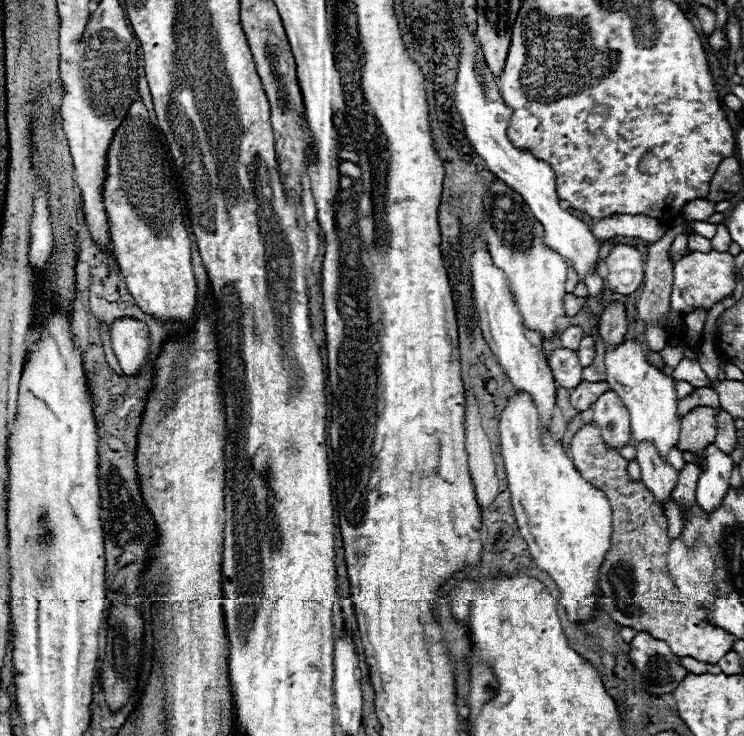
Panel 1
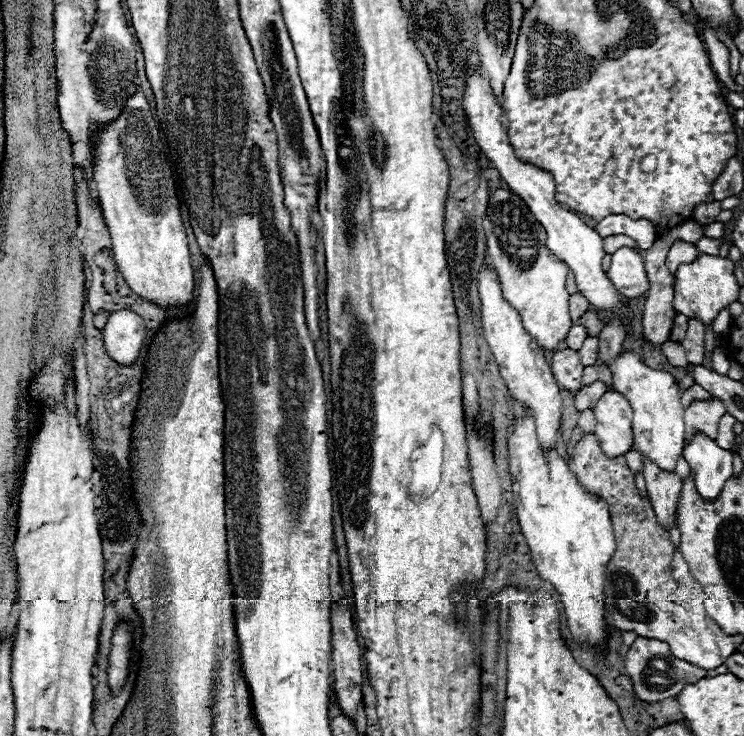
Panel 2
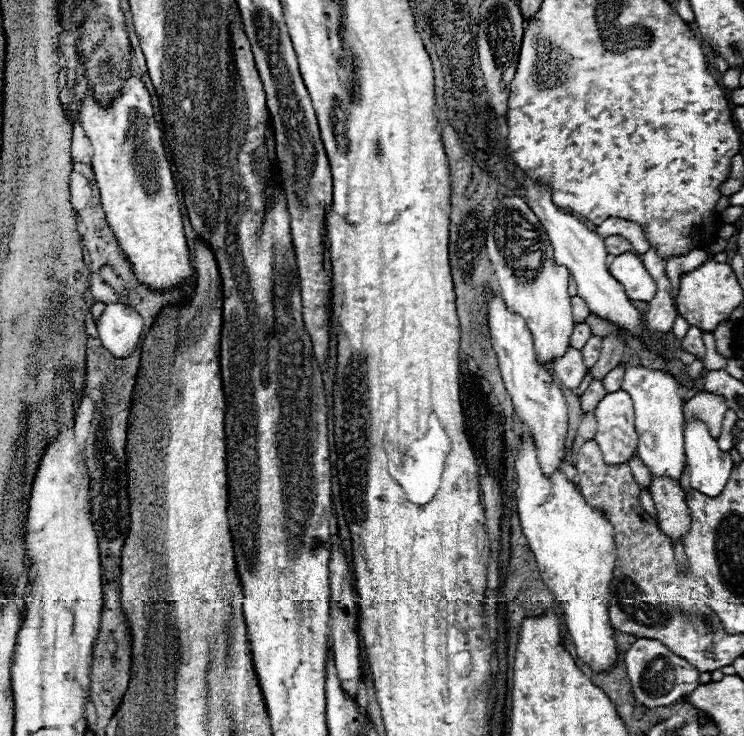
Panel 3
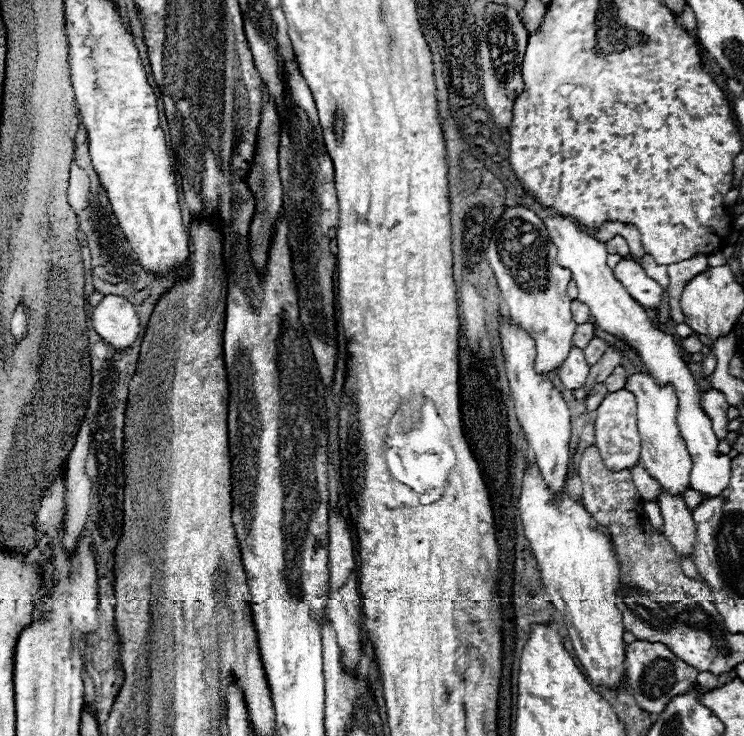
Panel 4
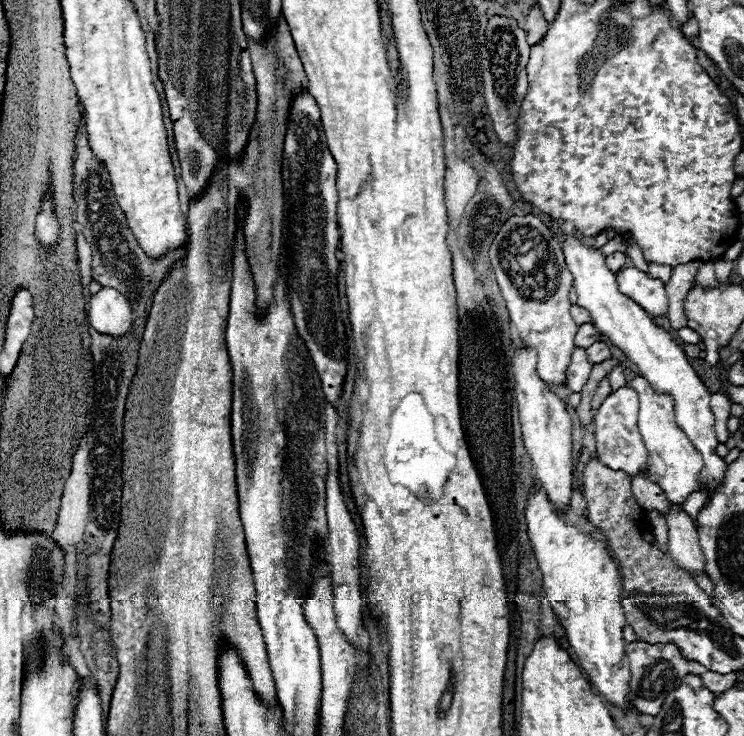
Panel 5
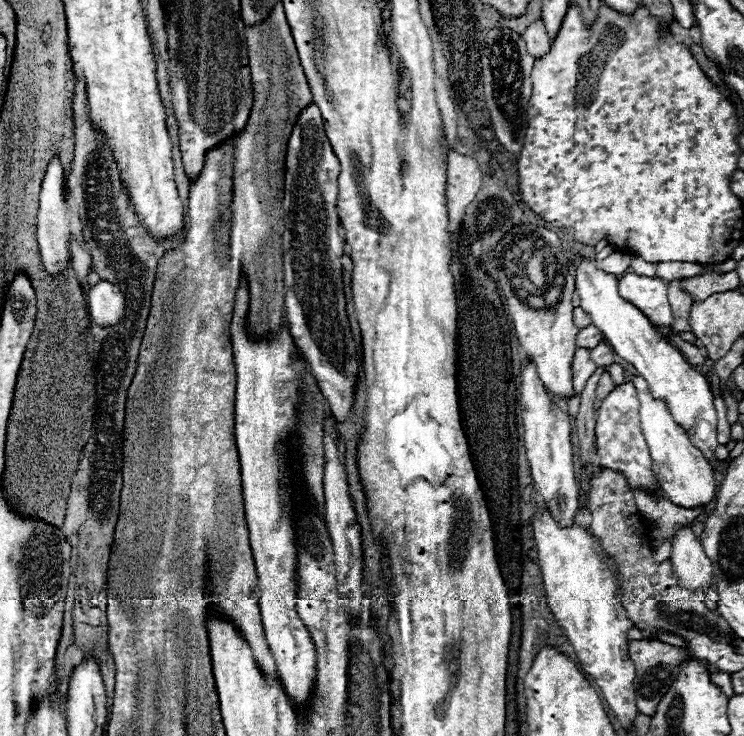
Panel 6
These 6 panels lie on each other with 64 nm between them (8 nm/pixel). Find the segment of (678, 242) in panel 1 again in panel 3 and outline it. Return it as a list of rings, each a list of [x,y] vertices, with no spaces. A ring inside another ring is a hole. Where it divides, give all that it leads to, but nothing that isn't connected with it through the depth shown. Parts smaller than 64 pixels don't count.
[[[692,248],[688,254],[684,256],[670,256],[666,262],[666,272],[672,284],[672,292],[674,296],[678,294],[678,286],[680,286],[680,276],[682,272],[690,272],[694,268],[698,268],[704,260],[706,260],[706,252],[702,248]]]

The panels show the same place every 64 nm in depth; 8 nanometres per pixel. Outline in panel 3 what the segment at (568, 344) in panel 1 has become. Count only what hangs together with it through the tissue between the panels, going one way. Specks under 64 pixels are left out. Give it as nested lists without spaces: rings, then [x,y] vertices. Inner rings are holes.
[[[576,324],[574,326],[574,332],[572,332],[572,336],[570,336],[570,346],[572,348],[576,348],[576,350],[580,350],[586,342],[588,342],[588,338],[592,336],[592,332],[590,332],[590,326],[588,324]]]

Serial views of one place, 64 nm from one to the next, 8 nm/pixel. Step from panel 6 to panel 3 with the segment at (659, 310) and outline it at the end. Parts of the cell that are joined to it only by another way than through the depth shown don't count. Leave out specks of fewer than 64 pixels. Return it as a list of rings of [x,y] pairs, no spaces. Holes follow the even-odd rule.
[[[634,252],[618,254],[610,266],[610,274],[616,282],[622,284],[630,300],[650,302],[650,298],[654,296],[654,280],[650,278],[650,274],[646,274],[642,260]]]

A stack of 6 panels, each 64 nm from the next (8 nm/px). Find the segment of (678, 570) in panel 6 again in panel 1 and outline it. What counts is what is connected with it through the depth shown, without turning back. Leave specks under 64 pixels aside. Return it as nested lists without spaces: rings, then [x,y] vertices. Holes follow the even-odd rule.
[[[636,440],[632,442],[636,448],[636,462],[640,466],[644,486],[656,496],[658,502],[668,500],[672,488],[676,486],[678,472],[664,458],[660,458],[652,442],[636,442]]]

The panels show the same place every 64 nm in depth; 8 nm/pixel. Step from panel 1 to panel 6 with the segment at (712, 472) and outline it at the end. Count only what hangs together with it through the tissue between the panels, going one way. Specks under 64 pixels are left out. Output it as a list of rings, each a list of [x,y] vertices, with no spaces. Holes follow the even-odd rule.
[[[574,254],[574,278],[576,278],[576,292],[580,296],[580,308],[584,308],[592,324],[598,326],[598,330],[606,336],[612,350],[628,360],[640,376],[648,382],[648,388],[654,398],[662,398],[668,402],[668,408],[674,416],[674,422],[682,426],[694,446],[702,450],[704,458],[716,466],[714,450],[718,446],[716,440],[716,424],[718,416],[714,410],[714,394],[706,382],[706,378],[696,372],[684,354],[674,348],[654,326],[652,322],[630,302],[626,302],[618,294],[618,282],[614,274],[604,272],[596,266],[596,260],[586,258],[582,254]]]

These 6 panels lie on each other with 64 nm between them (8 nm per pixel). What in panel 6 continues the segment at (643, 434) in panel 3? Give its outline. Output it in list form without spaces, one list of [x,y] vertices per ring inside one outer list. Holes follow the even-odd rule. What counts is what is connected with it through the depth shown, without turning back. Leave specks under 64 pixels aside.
[[[636,376],[632,380],[632,384],[636,386],[638,398],[640,398],[640,428],[646,438],[648,450],[650,450],[652,472],[654,472],[664,496],[672,504],[682,506],[682,508],[696,508],[696,506],[702,506],[702,504],[708,504],[710,500],[714,500],[716,478],[714,478],[714,470],[708,464],[708,460],[704,458],[704,454],[696,446],[692,446],[686,432],[674,422],[666,402],[652,398],[644,378]]]

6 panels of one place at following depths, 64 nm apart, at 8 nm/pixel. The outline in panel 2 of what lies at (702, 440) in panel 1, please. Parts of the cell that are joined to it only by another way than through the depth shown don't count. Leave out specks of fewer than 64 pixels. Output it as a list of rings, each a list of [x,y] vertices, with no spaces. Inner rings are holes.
[[[714,398],[710,402],[694,402],[684,410],[684,446],[690,444],[692,436],[702,432],[708,438],[716,438],[718,422],[726,414],[724,404]]]

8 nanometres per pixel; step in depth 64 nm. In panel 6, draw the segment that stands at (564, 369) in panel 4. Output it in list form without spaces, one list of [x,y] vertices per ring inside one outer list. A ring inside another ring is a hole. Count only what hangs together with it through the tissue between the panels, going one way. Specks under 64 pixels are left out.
[[[578,348],[574,352],[574,360],[572,360],[572,388],[574,394],[580,394],[586,386],[586,380],[590,378],[590,374],[594,374],[596,366],[590,360],[590,350],[586,348]]]

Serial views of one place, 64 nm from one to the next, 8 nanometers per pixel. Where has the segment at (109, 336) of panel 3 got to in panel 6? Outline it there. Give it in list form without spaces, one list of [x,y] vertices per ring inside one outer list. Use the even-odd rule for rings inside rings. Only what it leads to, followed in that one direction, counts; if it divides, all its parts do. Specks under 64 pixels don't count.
[[[100,280],[98,286],[88,290],[86,302],[90,318],[98,326],[116,326],[124,318],[124,294],[118,290],[118,286],[106,280]]]

